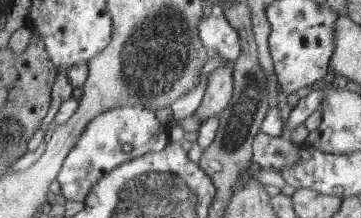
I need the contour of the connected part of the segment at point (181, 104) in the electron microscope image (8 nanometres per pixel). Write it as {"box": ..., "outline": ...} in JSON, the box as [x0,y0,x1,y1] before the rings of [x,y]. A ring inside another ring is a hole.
{"box":[171,56,234,123],"outline":[[[216,56],[216,58],[208,59],[208,62],[202,65],[202,68],[199,70],[199,81],[197,85],[186,94],[183,94],[178,100],[175,100],[171,105],[174,123],[192,116],[197,111],[208,86],[210,73],[219,68],[219,66],[229,63],[232,66],[234,65],[234,62],[228,62],[220,56]]]}

